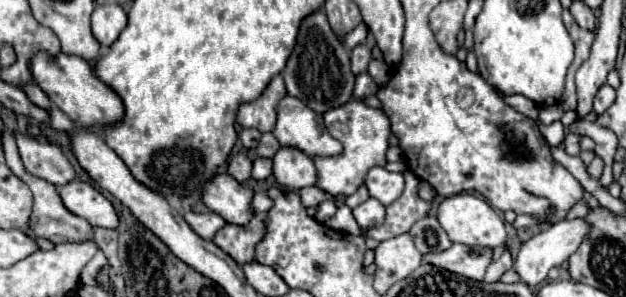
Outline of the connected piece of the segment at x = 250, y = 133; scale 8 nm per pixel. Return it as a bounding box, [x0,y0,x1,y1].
[240,128,262,148]

